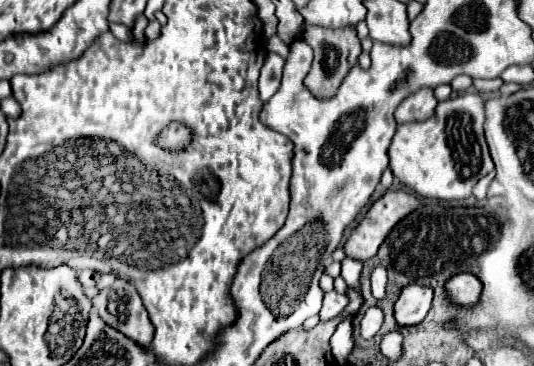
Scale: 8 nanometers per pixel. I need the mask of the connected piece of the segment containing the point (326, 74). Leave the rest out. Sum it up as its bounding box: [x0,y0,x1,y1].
[302,26,362,100]

